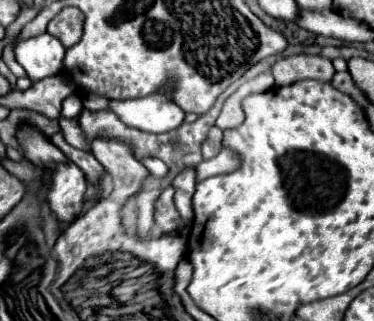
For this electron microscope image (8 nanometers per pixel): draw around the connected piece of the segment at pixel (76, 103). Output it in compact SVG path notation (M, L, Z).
M72 94L64 99L61 108L62 118L76 118L82 112L82 100L77 94Z

